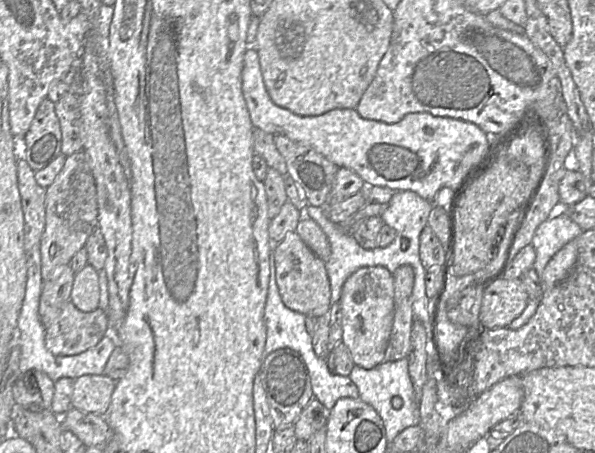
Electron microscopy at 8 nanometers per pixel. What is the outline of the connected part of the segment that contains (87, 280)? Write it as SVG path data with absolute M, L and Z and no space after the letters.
M87 264L75 275L70 301L82 312L92 312L99 307L99 274L91 265Z

